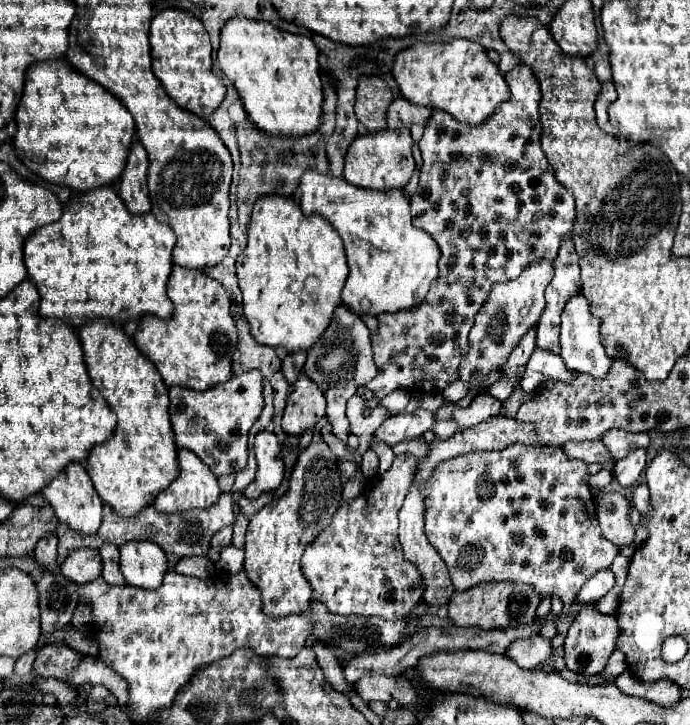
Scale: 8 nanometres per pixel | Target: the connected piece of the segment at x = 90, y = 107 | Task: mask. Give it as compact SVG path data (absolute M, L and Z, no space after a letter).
M65 59L41 61L29 67L23 97L15 115L15 153L29 171L47 183L91 191L113 185L135 139L131 113L99 83L77 73Z

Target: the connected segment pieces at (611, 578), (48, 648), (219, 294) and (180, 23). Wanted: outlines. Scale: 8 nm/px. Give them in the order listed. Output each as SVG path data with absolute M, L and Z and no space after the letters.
M603 569L599 573L595 573L579 591L577 601L579 603L597 603L605 593L611 591L611 587L615 585L615 575L611 569Z
M57 641L57 643L43 645L37 651L33 669L39 677L67 679L71 669L75 669L75 665L79 665L79 661L83 661L83 659L85 657L81 653L77 653L75 649L71 649L65 641Z
M175 265L167 283L169 299L175 305L173 317L161 321L157 317L143 317L137 333L137 349L157 367L167 387L187 387L207 391L233 375L231 363L237 351L237 327L229 313L231 299L219 281L203 271Z
M165 9L151 21L153 73L163 83L167 95L181 107L205 119L225 99L225 85L211 73L211 41L199 19L187 11Z

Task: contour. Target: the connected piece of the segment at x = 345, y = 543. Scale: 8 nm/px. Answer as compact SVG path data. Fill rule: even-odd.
M403 453L395 457L393 467L383 475L371 481L363 495L349 501L349 505L341 505L333 515L331 525L305 549L301 559L301 571L313 589L313 599L321 601L329 613L337 615L359 615L359 617L383 617L387 621L401 619L407 615L423 595L423 577L417 567L407 563L401 553L401 545L397 539L397 513L403 505L405 495L409 493L411 481L417 471L417 457L411 453Z

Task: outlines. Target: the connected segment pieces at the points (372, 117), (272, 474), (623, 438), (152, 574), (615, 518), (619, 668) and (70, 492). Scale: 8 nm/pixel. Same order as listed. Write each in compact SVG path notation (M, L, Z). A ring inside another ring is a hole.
M361 77L357 85L355 115L369 133L387 129L387 109L393 101L389 85L379 77Z
M261 431L255 439L255 457L257 457L257 477L243 493L247 499L257 499L263 493L275 491L285 475L285 463L281 447L275 433Z
M611 429L607 433L603 433L603 445L607 445L611 457L617 461L621 457L627 455L629 449L637 449L637 447L649 447L649 435L647 433L629 433L623 429Z
M131 541L121 545L121 573L133 587L157 589L167 573L167 555L151 541Z
M601 493L595 503L603 537L619 549L633 545L635 531L627 519L631 503L621 493Z
M615 651L599 677L607 679L607 681L615 681L625 669L627 669L627 667L625 667L625 657L623 657L623 653L621 653L621 651Z
M81 463L69 465L59 477L55 477L49 487L45 487L43 497L51 503L55 509L55 515L59 517L61 523L65 523L69 529L81 533L81 535L95 535L99 525L101 525L101 511L103 511L103 501L97 495L87 471L83 469Z

